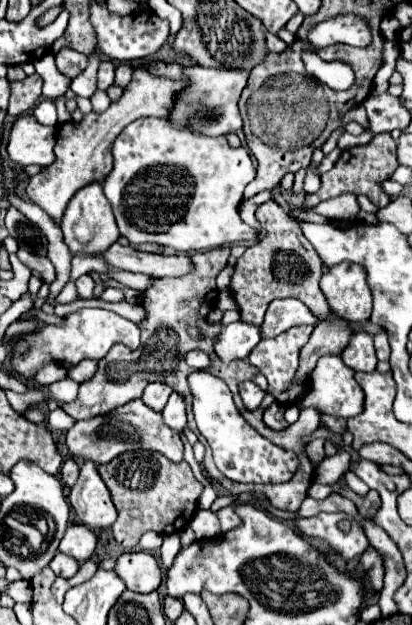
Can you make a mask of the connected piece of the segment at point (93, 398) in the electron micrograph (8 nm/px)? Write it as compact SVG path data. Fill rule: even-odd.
M220 247L207 251L204 253L192 254L192 272L188 272L186 276L180 276L180 278L158 278L154 280L152 286L148 286L144 290L144 298L142 298L142 306L146 310L146 318L142 322L138 322L140 330L142 330L142 346L138 350L126 350L124 344L116 344L112 346L112 350L100 360L98 364L98 372L94 374L92 380L80 384L80 392L78 392L78 398L66 406L62 406L74 420L86 420L86 418L92 418L92 416L98 416L98 414L108 414L112 412L114 408L118 406L124 406L126 402L130 400L136 400L142 396L144 388L150 384L150 382L166 382L170 384L176 392L180 392L184 398L186 398L186 404L188 404L188 426L198 434L198 428L194 424L194 418L192 418L192 410L190 410L190 404L192 404L192 394L188 392L188 374L192 374L192 368L186 364L184 356L188 350L194 350L194 348L200 348L204 350L210 360L212 360L212 366L210 366L210 372L214 376L218 376L220 380L224 380L232 394L234 394L234 400L238 404L238 410L242 412L244 420L254 428L258 430L262 436L266 436L270 442L282 446L282 448L288 448L288 450L294 450L302 456L302 464L298 468L298 472L294 474L294 478L290 482L284 482L284 484L264 484L264 486L256 486L256 484L238 484L238 482L232 482L228 478L224 478L220 474L220 470L216 468L214 460L212 460L212 452L210 452L210 446L204 438L198 438L204 446L206 446L206 456L204 456L204 466L210 474L210 478L218 480L224 490L228 490L230 494L242 494L242 492L252 492L252 490L260 490L268 496L270 504L280 508L280 510L292 510L296 512L302 504L302 500L306 498L308 494L308 488L312 484L312 476L314 476L314 468L310 464L310 460L306 458L306 452L304 452L304 444L302 444L302 438L304 436L310 436L318 426L320 426L320 412L312 410L312 408L302 408L300 410L300 416L298 420L291 424L286 430L277 432L276 430L270 430L264 422L262 422L262 414L264 410L274 402L274 396L272 394L266 394L262 404L256 408L256 410L246 410L240 396L238 396L238 384L242 380L252 380L254 384L258 384L262 390L268 388L266 384L266 378L260 374L260 370L256 370L252 364L248 364L246 360L236 360L236 362L220 362L220 358L216 358L216 352L212 352L212 346L216 342L216 334L220 334L222 330L222 324L208 324L208 314L214 310L216 306L216 298L218 298L218 288L216 288L216 276L218 272L228 264L228 258L230 258L231 250L228 247ZM188 326L198 326L202 332L204 332L204 338L202 340L192 340L188 336Z

